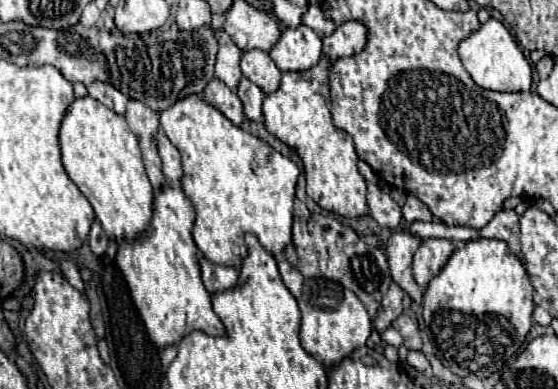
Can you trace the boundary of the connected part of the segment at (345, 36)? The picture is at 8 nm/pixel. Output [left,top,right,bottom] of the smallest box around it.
[322,20,366,60]

